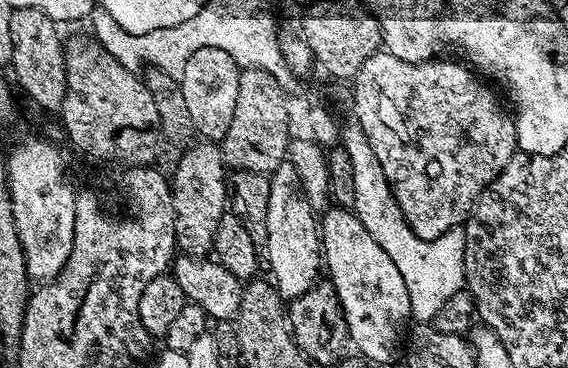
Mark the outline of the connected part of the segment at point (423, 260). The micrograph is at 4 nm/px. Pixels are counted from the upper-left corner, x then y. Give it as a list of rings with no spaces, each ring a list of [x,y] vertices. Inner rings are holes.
[[[356,133],[348,139],[343,138],[342,148],[350,155],[350,163],[354,167],[354,199],[356,204],[354,212],[359,217],[366,231],[374,235],[374,243],[382,247],[394,259],[394,264],[402,273],[402,280],[406,283],[409,291],[411,316],[417,322],[431,322],[432,316],[462,288],[464,280],[464,251],[465,233],[462,229],[457,230],[455,235],[445,235],[427,241],[422,239],[406,223],[402,211],[392,194],[392,188],[388,186],[386,175],[381,173],[380,164],[366,140],[363,133]],[[456,237],[456,241],[455,238]]]

